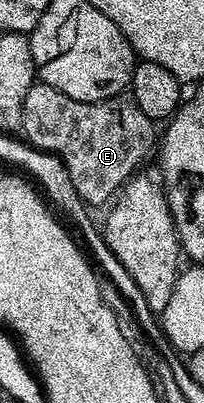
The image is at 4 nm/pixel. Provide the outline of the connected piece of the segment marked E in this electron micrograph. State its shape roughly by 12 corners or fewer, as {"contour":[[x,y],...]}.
{"contour":[[35,81],[20,130],[105,207],[155,149],[133,97]]}

